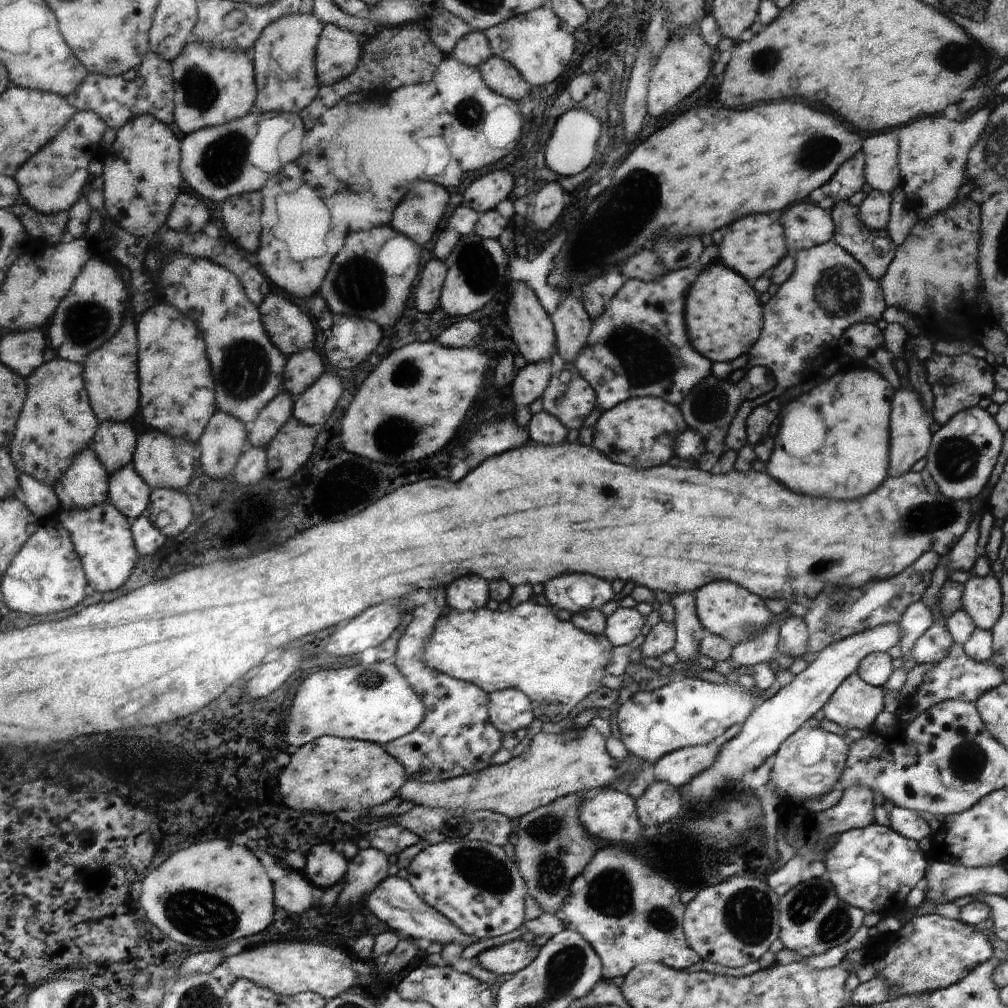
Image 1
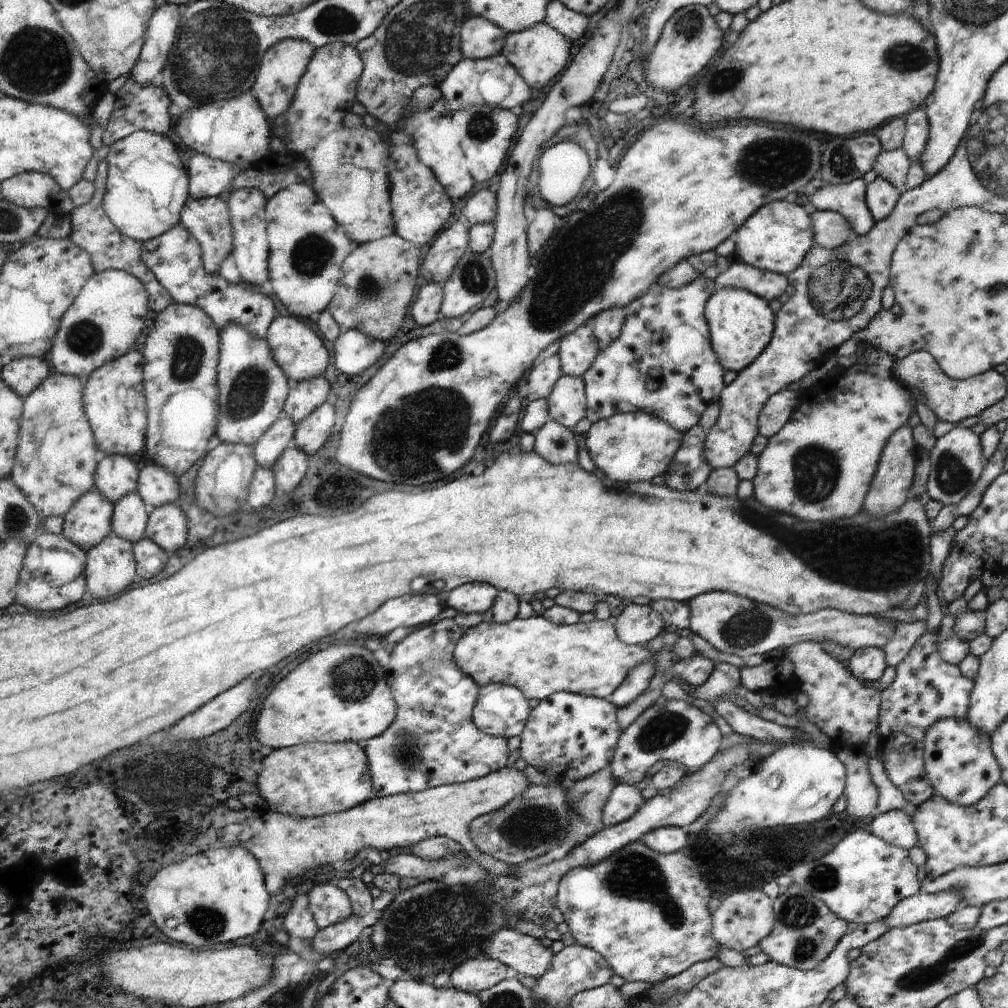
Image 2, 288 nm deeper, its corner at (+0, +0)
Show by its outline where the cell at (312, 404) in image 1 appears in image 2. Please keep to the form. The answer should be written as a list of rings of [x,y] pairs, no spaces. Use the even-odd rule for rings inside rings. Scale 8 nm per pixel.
[[[329,402],[317,408],[311,416],[307,416],[307,420],[297,424],[299,428],[293,438],[293,446],[305,450],[309,456],[315,456],[317,450],[323,448],[323,444],[327,442],[329,434],[335,430],[337,416],[339,412]]]

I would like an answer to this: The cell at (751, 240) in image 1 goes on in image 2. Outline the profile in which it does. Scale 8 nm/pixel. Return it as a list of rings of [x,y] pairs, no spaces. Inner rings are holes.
[[[771,202],[759,208],[759,212],[755,212],[755,216],[747,220],[747,224],[739,226],[739,232],[735,232],[733,260],[757,270],[787,276],[789,272],[795,272],[799,264],[803,264],[803,256],[807,256],[811,248],[813,240],[811,240],[809,214],[797,204]]]

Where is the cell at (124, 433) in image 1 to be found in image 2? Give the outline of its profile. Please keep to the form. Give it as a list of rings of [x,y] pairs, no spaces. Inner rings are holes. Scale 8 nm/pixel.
[[[103,454],[99,460],[97,488],[113,504],[139,490],[141,464],[135,464],[127,454]]]

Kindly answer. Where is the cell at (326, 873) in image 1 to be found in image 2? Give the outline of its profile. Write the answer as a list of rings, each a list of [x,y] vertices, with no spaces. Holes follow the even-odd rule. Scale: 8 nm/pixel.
[[[337,880],[319,882],[309,892],[309,908],[321,930],[345,922],[353,916],[349,894],[337,886]]]

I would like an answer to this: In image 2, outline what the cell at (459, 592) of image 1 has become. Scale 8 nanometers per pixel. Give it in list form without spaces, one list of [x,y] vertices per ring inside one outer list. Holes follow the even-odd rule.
[[[465,584],[449,594],[445,606],[459,610],[461,614],[473,614],[473,612],[477,614],[491,610],[497,598],[499,598],[499,588],[491,584]]]

